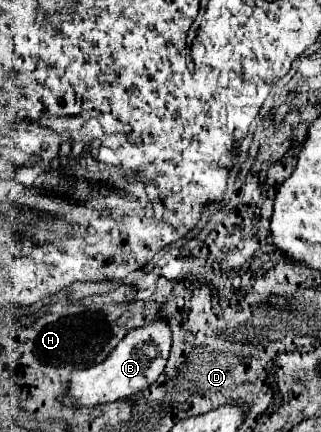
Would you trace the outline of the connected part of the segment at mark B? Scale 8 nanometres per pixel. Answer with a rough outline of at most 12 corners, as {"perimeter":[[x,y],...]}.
{"perimeter":[[132,329],[102,363],[70,375],[64,405],[92,409],[144,391],[172,331]]}

